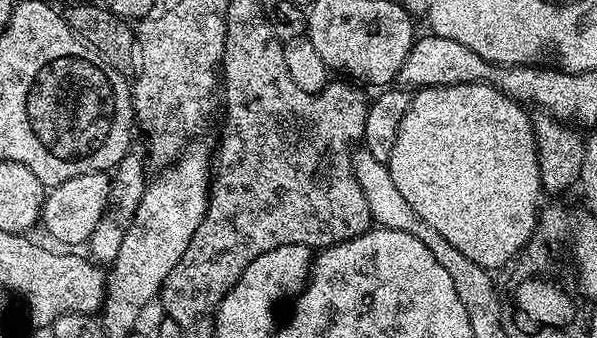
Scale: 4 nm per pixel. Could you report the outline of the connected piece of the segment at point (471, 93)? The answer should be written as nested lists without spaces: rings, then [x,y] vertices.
[[[492,83],[439,86],[414,91],[409,101],[407,114],[403,114],[403,122],[399,126],[399,138],[395,142],[395,150],[391,150],[388,166],[391,170],[391,179],[395,181],[399,194],[403,194],[403,198],[407,198],[407,202],[415,210],[415,214],[419,214],[419,218],[423,218],[423,222],[428,222],[432,228],[439,230],[439,234],[443,234],[443,238],[447,238],[447,242],[451,242],[451,246],[455,246],[455,250],[467,254],[467,258],[471,258],[471,262],[490,270],[496,270],[496,268],[503,267],[509,259],[510,263],[531,238],[533,227],[537,224],[539,205],[543,200],[537,143],[533,137],[533,122],[530,113],[522,105],[512,100],[507,94],[503,94],[500,88]]]

